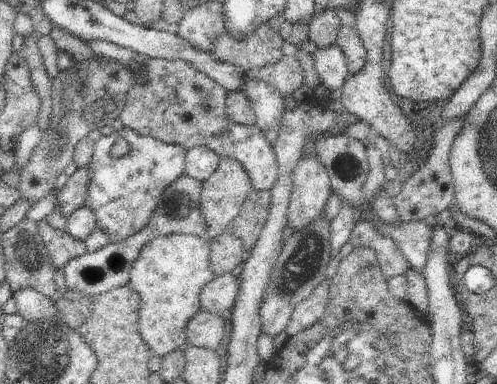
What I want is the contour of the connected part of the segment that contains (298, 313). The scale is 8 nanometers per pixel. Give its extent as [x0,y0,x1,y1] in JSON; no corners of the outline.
[285,279,330,336]

